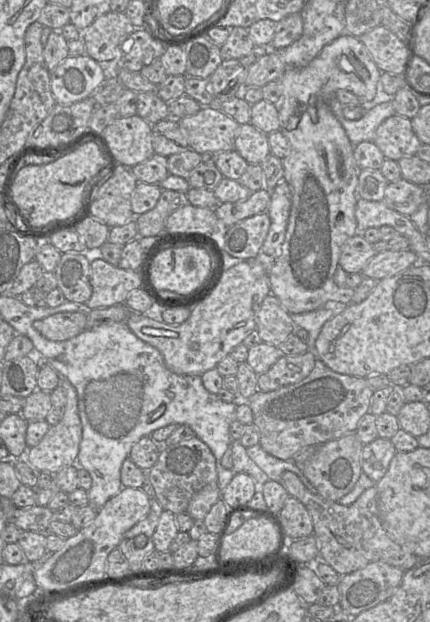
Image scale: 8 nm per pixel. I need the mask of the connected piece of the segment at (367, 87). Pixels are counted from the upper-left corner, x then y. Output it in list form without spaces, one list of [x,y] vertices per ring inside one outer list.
[[[344,32],[324,46],[308,65],[288,67],[278,80],[281,85],[281,100],[277,105],[280,131],[290,143],[290,152],[282,159],[284,180],[290,187],[292,204],[285,240],[273,259],[264,260],[268,262],[271,294],[277,297],[289,314],[313,311],[326,304],[337,304],[339,310],[351,303],[354,289],[337,286],[334,274],[339,266],[342,246],[356,235],[356,187],[360,170],[353,156],[354,146],[332,113],[330,100],[338,90],[343,89],[355,94],[363,105],[375,103],[380,98],[381,74],[361,40]]]

